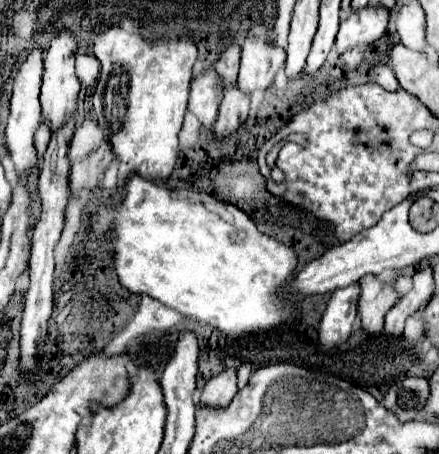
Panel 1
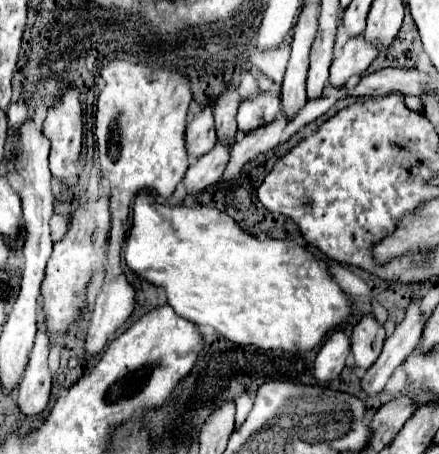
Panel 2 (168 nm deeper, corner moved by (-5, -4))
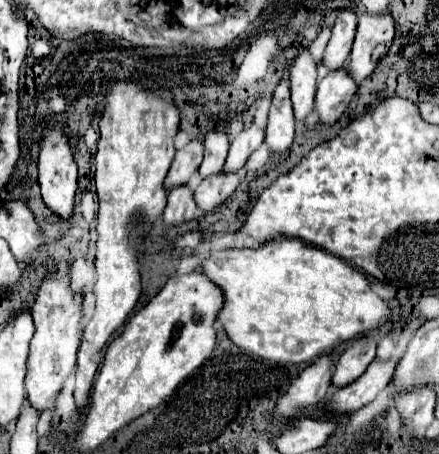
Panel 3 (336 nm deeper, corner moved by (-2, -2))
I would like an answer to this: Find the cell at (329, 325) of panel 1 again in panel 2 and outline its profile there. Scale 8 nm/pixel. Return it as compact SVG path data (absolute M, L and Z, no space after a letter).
M336 330L330 334L330 338L322 344L318 350L318 356L314 360L312 376L320 382L332 382L340 376L342 368L346 366L346 358L350 354L350 336L344 330Z

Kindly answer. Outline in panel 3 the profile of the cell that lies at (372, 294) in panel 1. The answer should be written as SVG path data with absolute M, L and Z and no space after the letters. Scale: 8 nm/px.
M361 336L351 340L349 348L345 348L341 358L337 360L331 382L335 386L347 386L367 370L373 358L375 358L375 340L371 336Z

